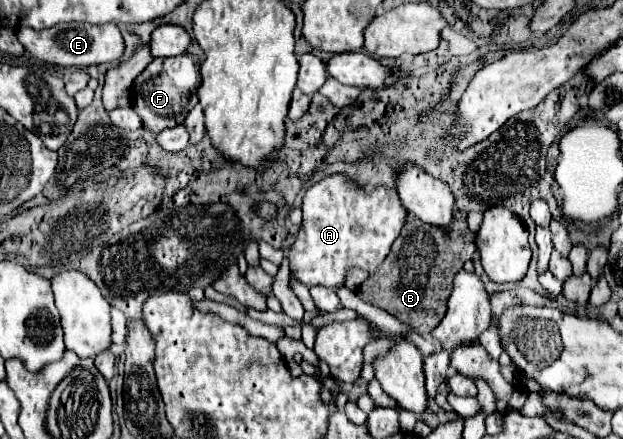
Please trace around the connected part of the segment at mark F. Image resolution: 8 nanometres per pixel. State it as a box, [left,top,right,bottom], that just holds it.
[133,54,201,134]

